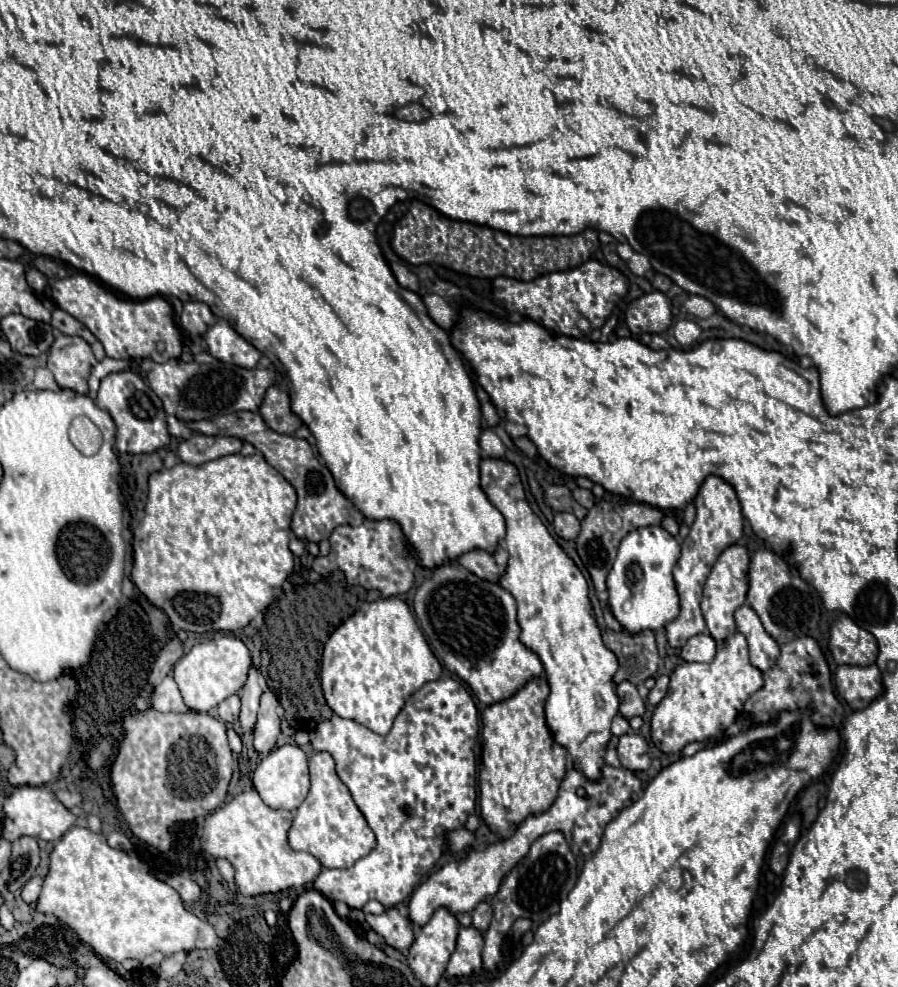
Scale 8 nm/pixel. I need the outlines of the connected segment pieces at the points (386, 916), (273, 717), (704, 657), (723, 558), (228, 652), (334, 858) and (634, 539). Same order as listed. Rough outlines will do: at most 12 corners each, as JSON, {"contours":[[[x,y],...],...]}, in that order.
{"contours":[[[396,907],[366,915],[372,931],[390,947],[406,951],[414,941],[412,923]],[[264,691],[254,725],[254,749],[268,755],[280,735],[276,695]],[[708,633],[688,639],[680,653],[684,661],[710,663],[716,641]],[[730,545],[704,585],[702,613],[716,641],[736,633],[750,555]],[[234,635],[196,643],[176,665],[200,713],[242,689],[250,651]],[[314,753],[310,791],[288,831],[294,851],[348,869],[376,837],[334,771]],[[662,527],[622,539],[606,579],[630,635],[676,619],[678,541]]]}

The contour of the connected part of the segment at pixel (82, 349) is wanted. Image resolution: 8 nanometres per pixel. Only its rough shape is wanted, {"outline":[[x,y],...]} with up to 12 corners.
{"outline":[[56,337],[48,369],[62,389],[88,395],[96,357],[84,339]]}

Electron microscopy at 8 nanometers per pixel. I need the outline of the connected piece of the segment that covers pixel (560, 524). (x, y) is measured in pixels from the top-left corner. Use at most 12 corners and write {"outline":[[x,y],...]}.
{"outline":[[572,513],[554,515],[554,531],[562,539],[576,539],[580,521]]}

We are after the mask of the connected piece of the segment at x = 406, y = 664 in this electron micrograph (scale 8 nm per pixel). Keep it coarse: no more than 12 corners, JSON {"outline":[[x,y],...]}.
{"outline":[[388,597],[326,641],[328,707],[386,735],[440,677],[410,607]]}

